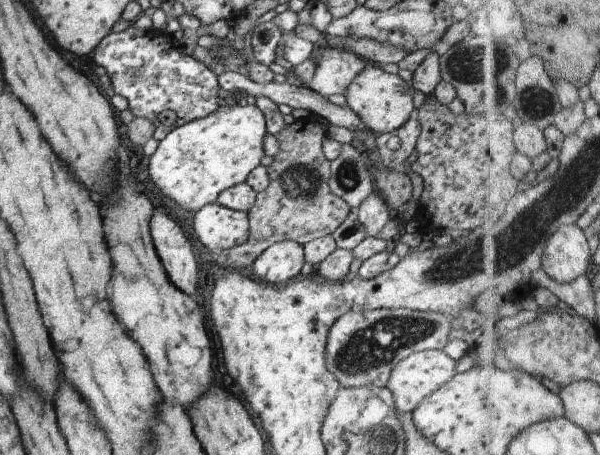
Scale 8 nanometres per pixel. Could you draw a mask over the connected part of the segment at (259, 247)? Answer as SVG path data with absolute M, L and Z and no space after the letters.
M307 117L298 118L275 136L280 150L272 156L272 163L267 167L270 185L257 192L248 212L250 237L246 243L224 249L216 256L216 263L225 270L241 271L250 267L265 249L284 240L294 240L303 246L313 239L326 237L338 229L351 212L349 203L328 189L332 170L331 161L326 159L322 147L326 136L324 129Z

